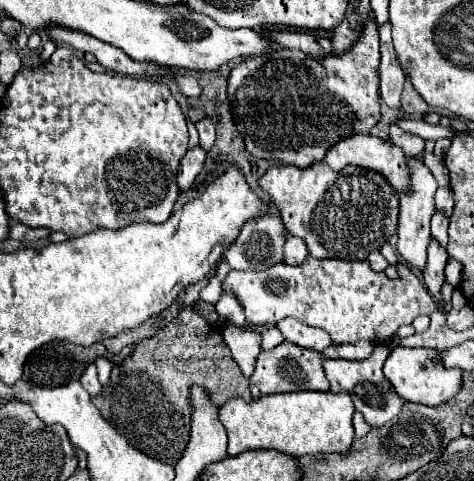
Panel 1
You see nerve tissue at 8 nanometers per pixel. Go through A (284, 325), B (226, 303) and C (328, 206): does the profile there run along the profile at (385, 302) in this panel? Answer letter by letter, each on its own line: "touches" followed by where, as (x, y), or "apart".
A: touches (307, 325)
B: touches (240, 305)
C: touches (336, 258)

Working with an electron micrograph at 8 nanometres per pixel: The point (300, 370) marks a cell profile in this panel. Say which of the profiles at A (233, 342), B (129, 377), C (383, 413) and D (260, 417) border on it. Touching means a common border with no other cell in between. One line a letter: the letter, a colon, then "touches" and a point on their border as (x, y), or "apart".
A: touches (254, 363)
B: touches (248, 388)
C: touches (325, 375)
D: touches (292, 391)

